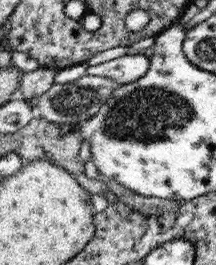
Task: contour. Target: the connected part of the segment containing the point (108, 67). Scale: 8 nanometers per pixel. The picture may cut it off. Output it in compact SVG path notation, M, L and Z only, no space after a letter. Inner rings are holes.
M125 54L96 66L89 66L86 74L107 77L124 85L143 78L149 63L150 60L144 54Z

